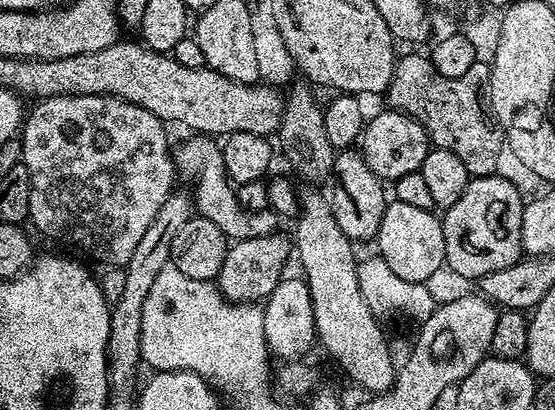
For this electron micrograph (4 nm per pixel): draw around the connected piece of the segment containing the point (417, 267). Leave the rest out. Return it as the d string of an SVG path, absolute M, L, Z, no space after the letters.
M398 201L387 204L381 217L377 255L404 281L427 285L439 270L444 270L447 258L443 220L435 214L434 210L416 209L413 205L405 205Z

